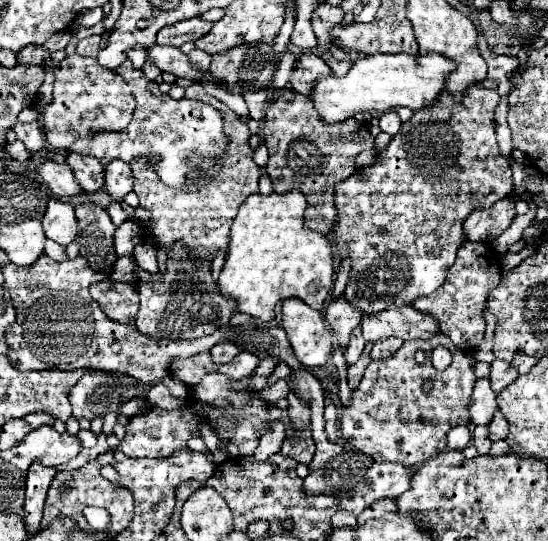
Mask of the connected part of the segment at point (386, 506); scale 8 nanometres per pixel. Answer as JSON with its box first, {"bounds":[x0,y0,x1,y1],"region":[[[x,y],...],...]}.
{"bounds":[357,499,397,523],"region":[[[379,499],[379,501],[375,501],[369,509],[365,509],[359,517],[357,517],[357,521],[359,523],[365,523],[367,519],[373,519],[373,517],[381,517],[381,515],[385,515],[385,513],[391,513],[391,511],[397,511],[397,505],[395,505],[395,499]]]}

